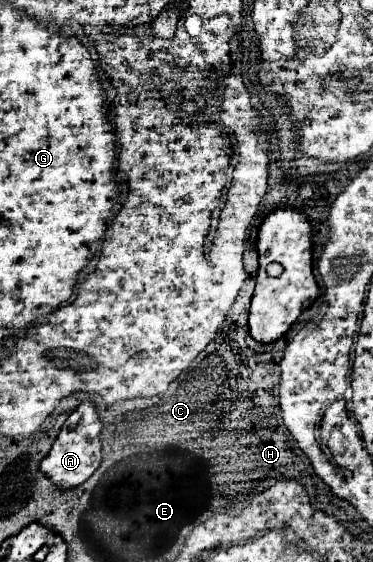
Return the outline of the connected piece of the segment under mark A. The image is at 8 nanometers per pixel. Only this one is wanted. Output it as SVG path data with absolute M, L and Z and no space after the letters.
M80 402L76 406L76 410L72 410L68 414L68 418L66 418L66 422L64 422L52 450L40 462L40 470L48 478L52 478L52 482L58 488L76 488L76 486L80 486L100 466L100 460L102 460L100 432L102 432L102 420L100 420L100 414L96 410L96 404Z

